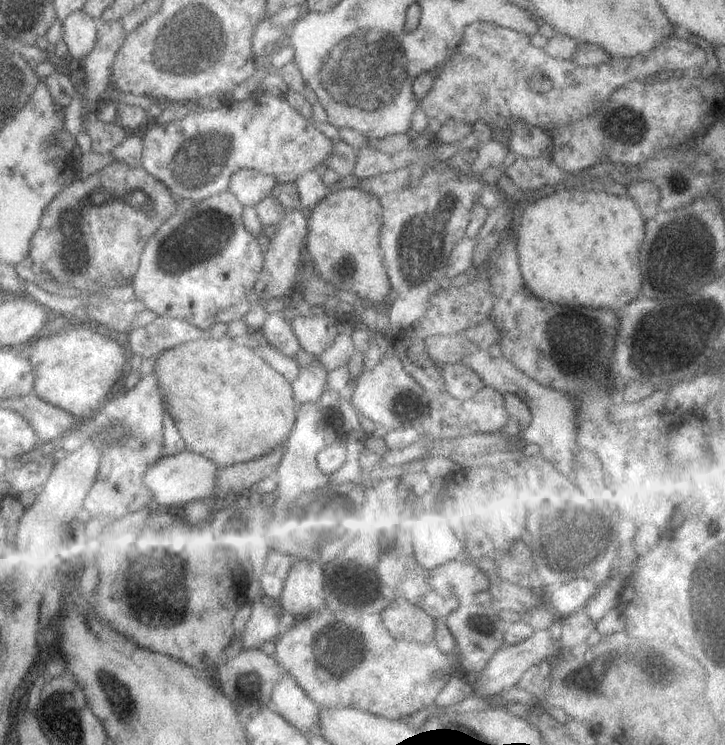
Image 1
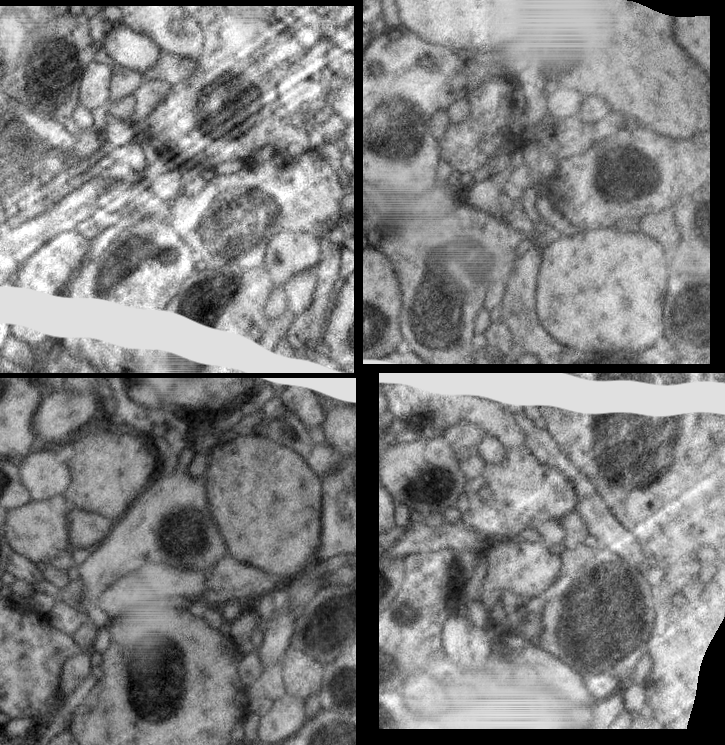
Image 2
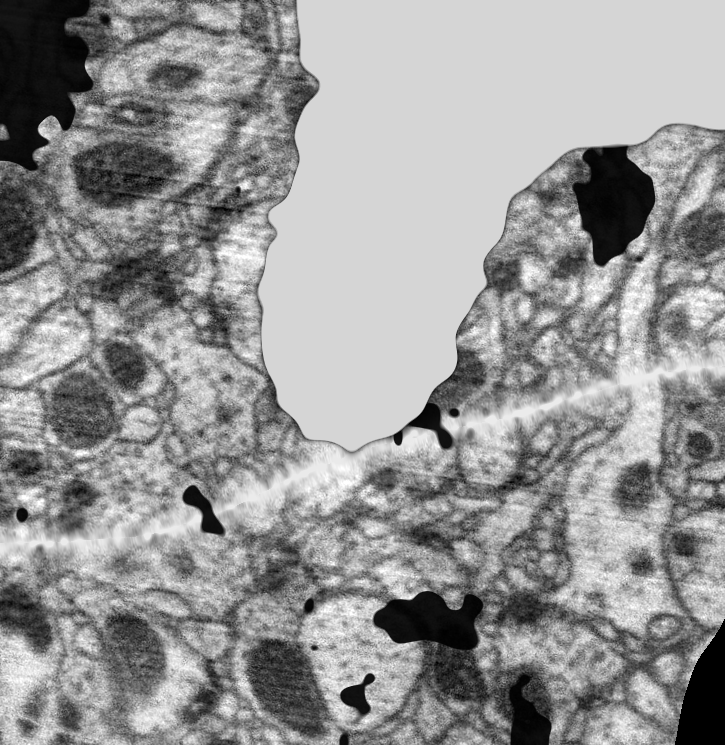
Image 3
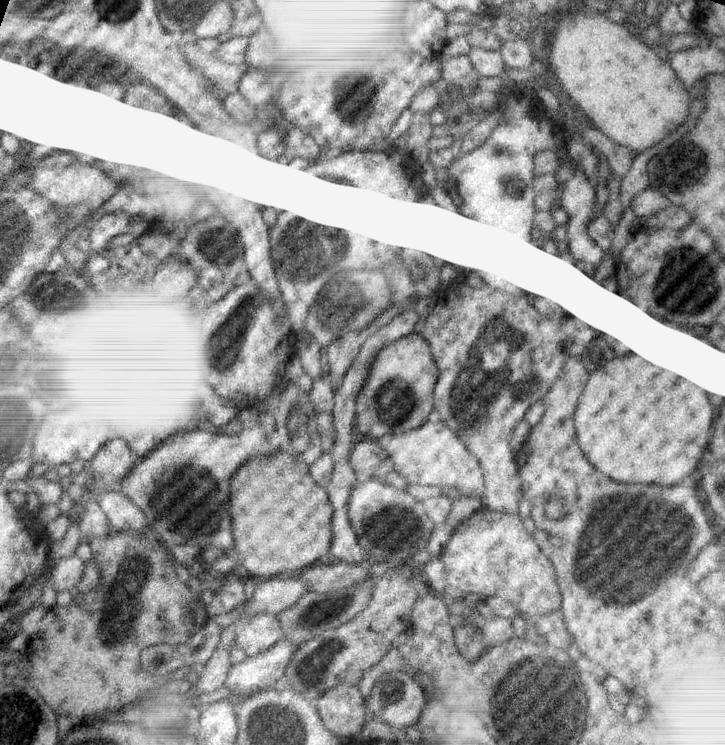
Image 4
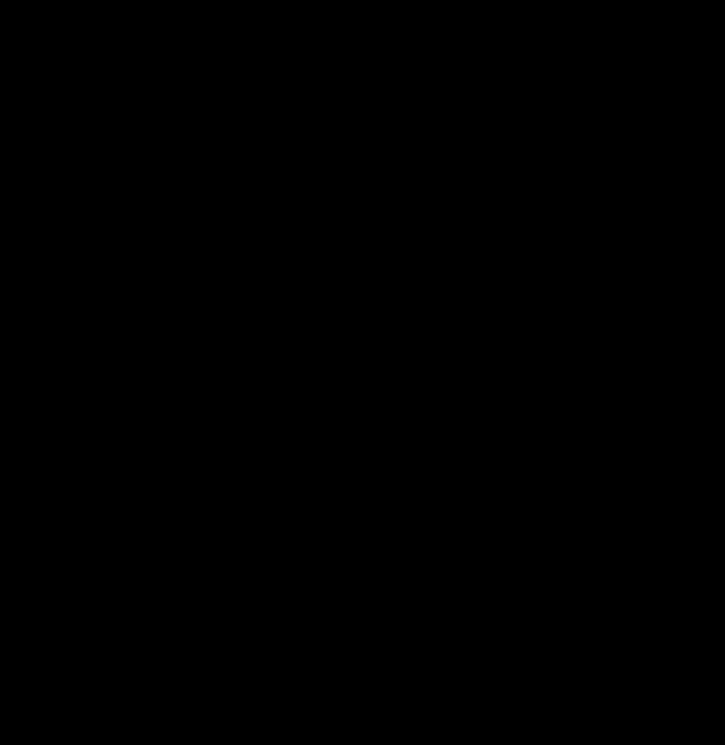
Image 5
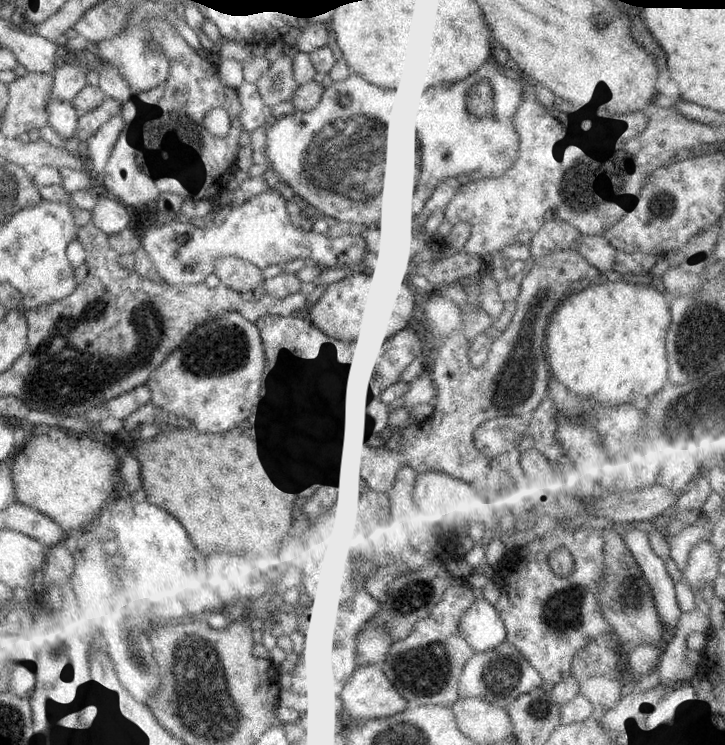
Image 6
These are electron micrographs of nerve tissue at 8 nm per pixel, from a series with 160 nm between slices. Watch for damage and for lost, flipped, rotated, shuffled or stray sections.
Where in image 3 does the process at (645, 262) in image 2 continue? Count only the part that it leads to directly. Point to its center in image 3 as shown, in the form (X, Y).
(365, 652)

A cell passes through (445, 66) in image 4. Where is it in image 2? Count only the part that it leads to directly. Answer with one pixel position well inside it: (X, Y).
(340, 63)

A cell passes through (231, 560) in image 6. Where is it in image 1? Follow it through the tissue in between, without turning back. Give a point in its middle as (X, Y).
(175, 481)

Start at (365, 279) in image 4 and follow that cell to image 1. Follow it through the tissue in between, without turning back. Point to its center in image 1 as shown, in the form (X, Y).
(248, 186)

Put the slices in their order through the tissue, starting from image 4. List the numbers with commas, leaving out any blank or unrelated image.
4, 2, 1, 6, 3

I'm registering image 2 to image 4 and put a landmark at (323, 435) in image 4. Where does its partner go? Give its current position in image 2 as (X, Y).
(303, 417)

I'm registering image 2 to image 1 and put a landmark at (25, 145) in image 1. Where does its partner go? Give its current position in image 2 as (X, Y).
(53, 214)

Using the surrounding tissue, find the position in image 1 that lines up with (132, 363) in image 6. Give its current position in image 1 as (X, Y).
(131, 260)

